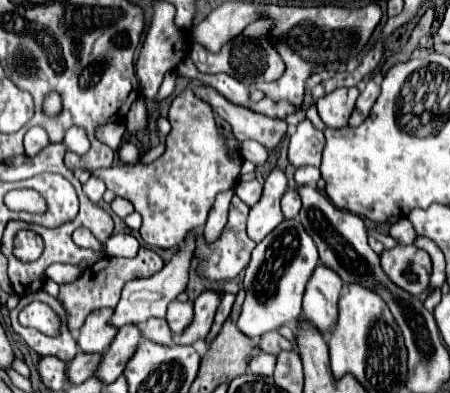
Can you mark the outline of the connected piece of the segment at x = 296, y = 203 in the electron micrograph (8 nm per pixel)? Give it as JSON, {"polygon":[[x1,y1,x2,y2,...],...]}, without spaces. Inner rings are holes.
{"polygon":[[286,191,282,197,282,213,286,219,294,219,302,207,298,191]]}

